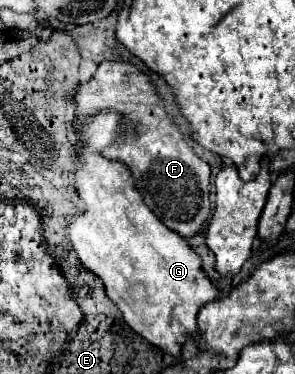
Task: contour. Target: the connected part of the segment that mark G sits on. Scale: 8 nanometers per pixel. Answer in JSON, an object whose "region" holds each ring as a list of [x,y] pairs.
{"region":[[[100,110],[76,132],[80,150],[74,154],[74,182],[86,210],[72,216],[68,238],[84,268],[94,272],[106,288],[106,296],[120,308],[124,322],[150,344],[180,356],[186,334],[196,334],[196,314],[200,306],[218,296],[216,286],[202,270],[200,256],[188,242],[166,228],[144,204],[136,178],[120,160],[102,156],[102,148],[122,136],[122,116]]]}

